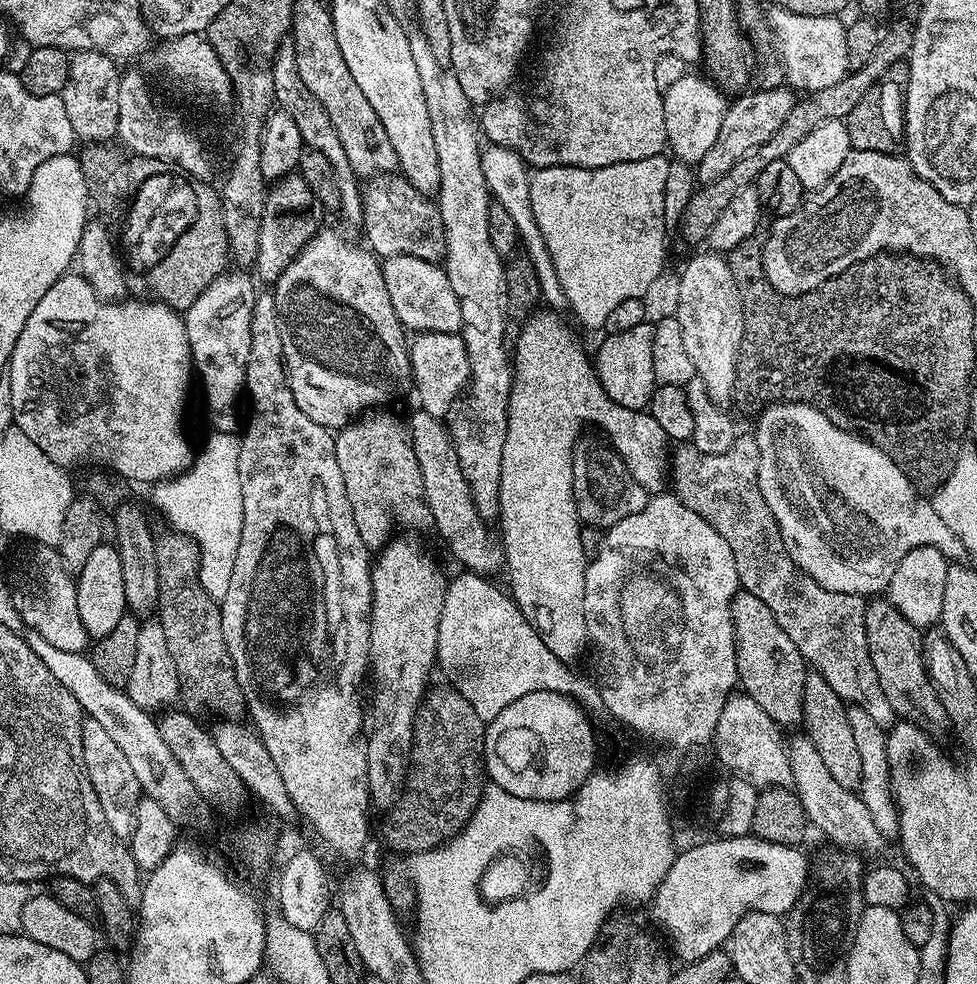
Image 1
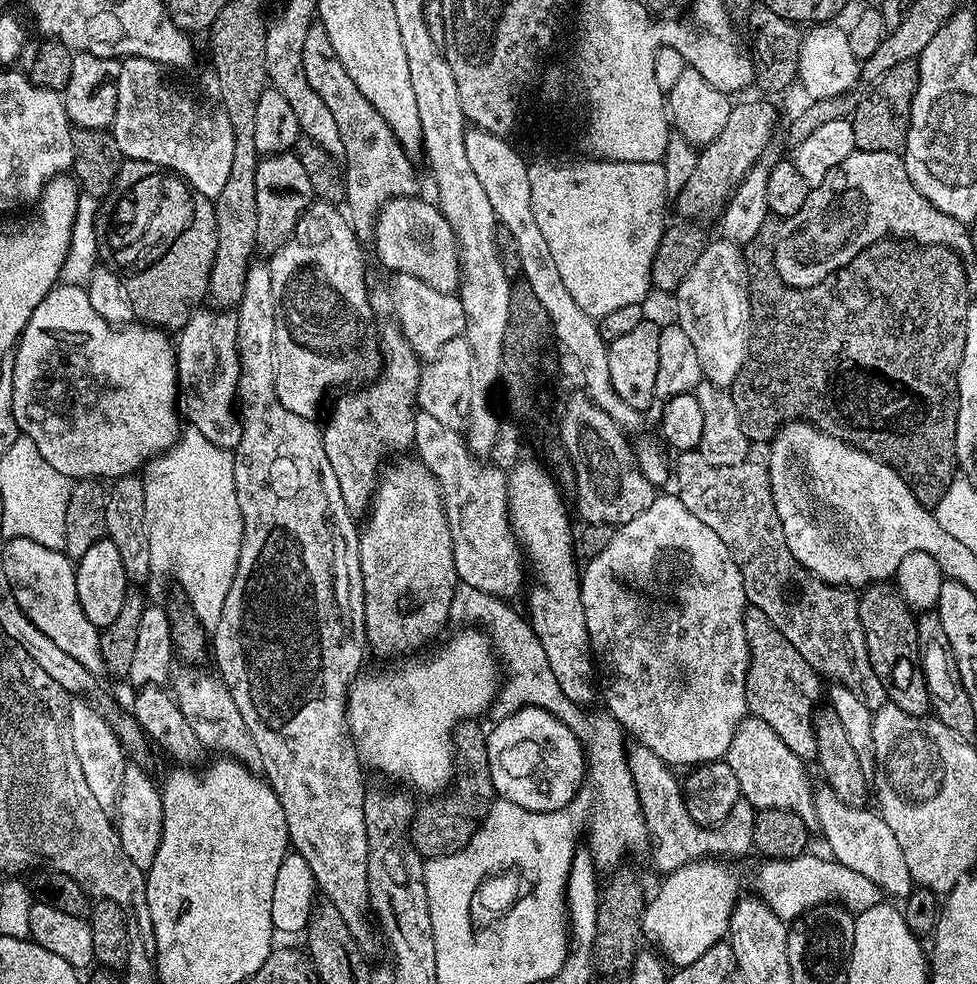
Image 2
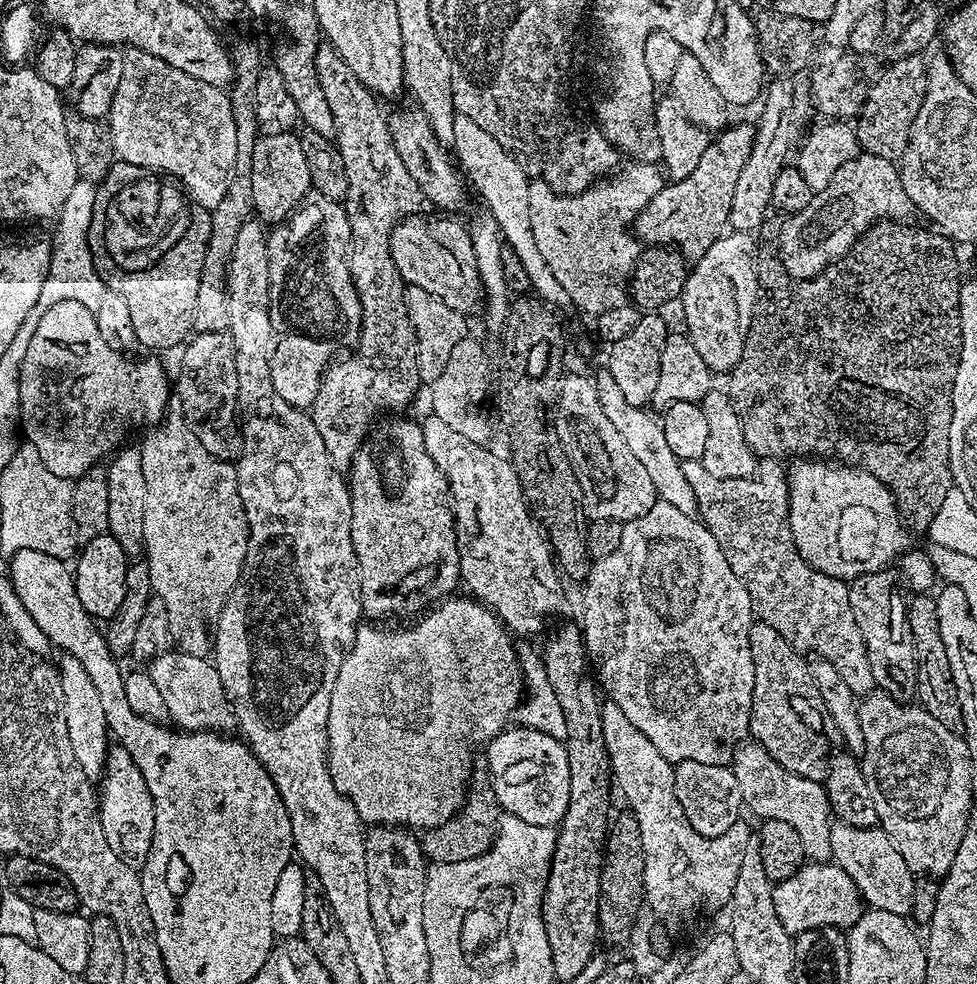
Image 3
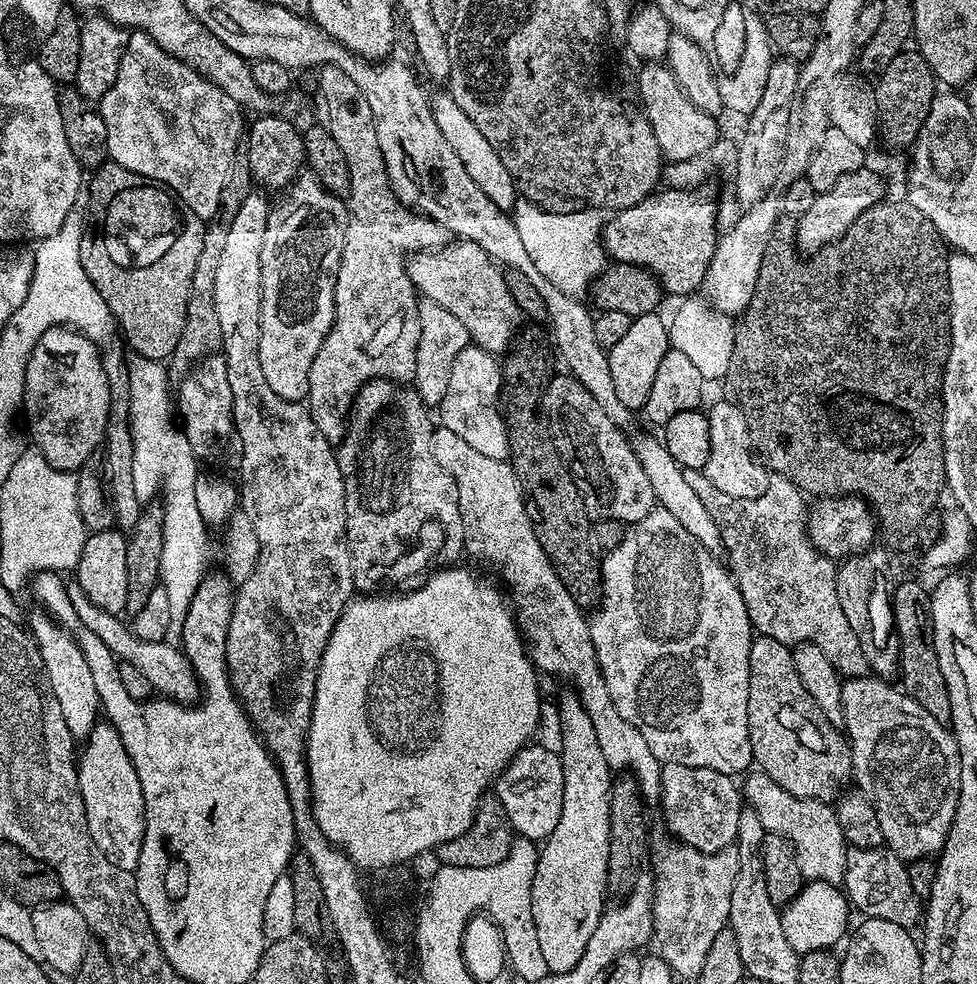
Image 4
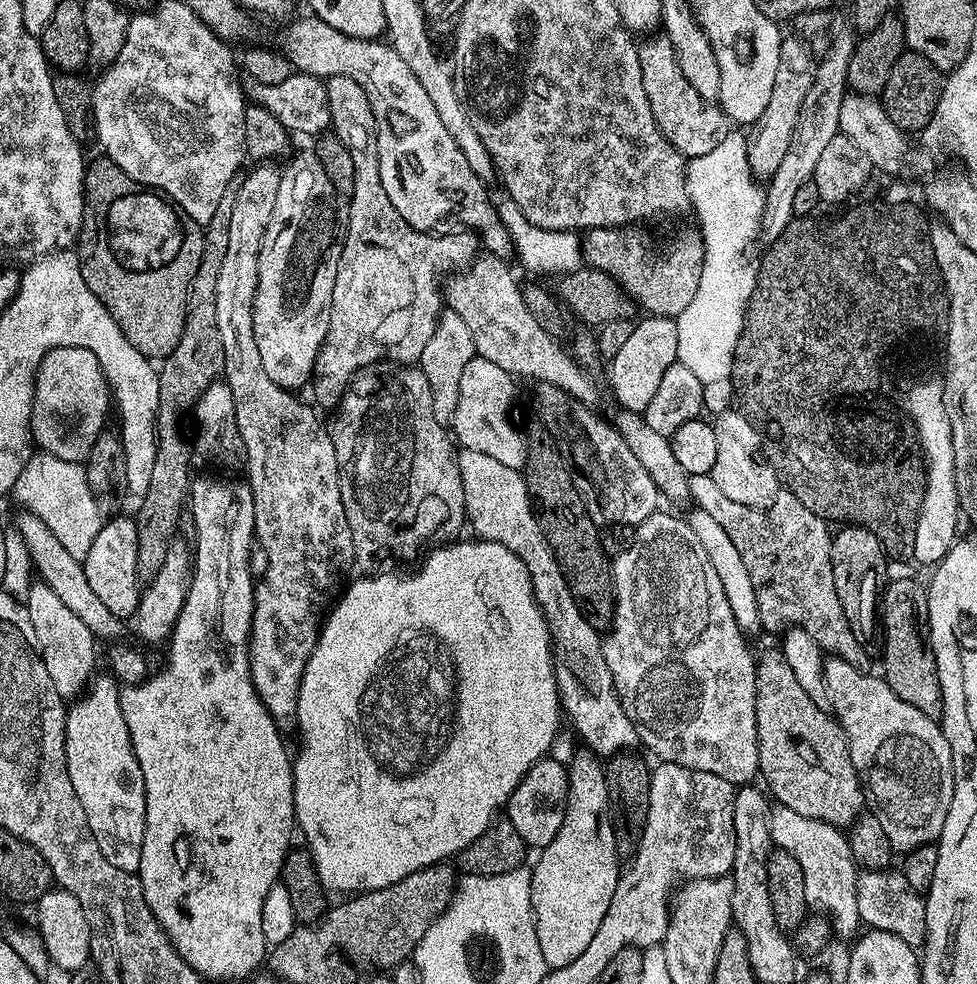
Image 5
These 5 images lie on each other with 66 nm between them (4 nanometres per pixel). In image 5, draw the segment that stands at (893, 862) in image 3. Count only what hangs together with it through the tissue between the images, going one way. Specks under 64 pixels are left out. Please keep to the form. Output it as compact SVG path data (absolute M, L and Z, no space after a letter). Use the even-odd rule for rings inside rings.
M885 870L883 872L861 871L856 877L856 897L861 925L878 932L889 932L910 947L919 949L928 936L926 930L925 897L912 889L906 882L903 871Z

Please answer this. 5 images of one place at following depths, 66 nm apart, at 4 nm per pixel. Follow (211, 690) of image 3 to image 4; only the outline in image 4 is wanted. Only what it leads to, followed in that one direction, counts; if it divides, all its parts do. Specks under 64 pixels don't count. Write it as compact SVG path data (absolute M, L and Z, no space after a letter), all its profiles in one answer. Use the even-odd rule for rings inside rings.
M69 583L68 593L80 622L88 630L98 634L98 638L102 638L102 642L106 642L106 647L116 655L117 661L140 668L152 683L153 689L161 697L171 698L181 704L192 704L201 699L200 677L192 668L192 661L188 659L183 647L169 644L167 639L143 640L138 638L138 634L132 631L125 621L124 624L120 621L121 617L117 613L103 612L101 608L94 606L94 602L90 602L90 598L86 596L82 586L78 583Z

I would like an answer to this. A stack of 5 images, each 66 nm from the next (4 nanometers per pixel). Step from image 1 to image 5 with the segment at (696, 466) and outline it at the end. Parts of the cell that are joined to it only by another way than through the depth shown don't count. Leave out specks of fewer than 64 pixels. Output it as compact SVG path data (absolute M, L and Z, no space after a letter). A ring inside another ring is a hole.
M711 475L689 476L688 494L699 511L710 514L710 518L726 530L746 570L750 570L750 582L754 582L758 614L765 633L780 634L789 626L795 626L806 630L828 656L842 658L861 670L869 667L865 641L854 634L842 610L842 602L838 602L838 590L834 590L833 533L828 532L829 525L823 518L806 510L787 490L777 492L775 502L763 510L730 502L730 498L718 490Z

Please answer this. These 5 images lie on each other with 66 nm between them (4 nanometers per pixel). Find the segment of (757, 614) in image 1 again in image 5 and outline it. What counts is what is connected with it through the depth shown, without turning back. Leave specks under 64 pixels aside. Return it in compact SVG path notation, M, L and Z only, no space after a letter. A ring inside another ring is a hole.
M779 647L768 648L756 658L756 729L759 775L762 780L764 776L768 783L767 791L779 807L795 810L806 818L821 820L841 830L847 829L865 811L866 788L854 770L843 728L825 709L810 702L810 694L806 694L806 690L802 690L802 685L795 680Z

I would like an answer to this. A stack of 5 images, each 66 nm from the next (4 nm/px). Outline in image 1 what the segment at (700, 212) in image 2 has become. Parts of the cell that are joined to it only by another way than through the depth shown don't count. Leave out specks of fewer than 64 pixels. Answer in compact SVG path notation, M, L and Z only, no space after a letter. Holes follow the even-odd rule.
M781 86L774 90L762 90L756 88L743 94L737 95L736 100L727 105L724 109L722 127L718 130L718 142L706 150L706 158L702 158L700 163L695 165L694 171L697 181L707 182L722 178L722 174L727 174L746 154L750 154L755 148L760 148L762 142L770 142L774 130L782 126L782 121L790 114L797 97L793 89L788 86Z

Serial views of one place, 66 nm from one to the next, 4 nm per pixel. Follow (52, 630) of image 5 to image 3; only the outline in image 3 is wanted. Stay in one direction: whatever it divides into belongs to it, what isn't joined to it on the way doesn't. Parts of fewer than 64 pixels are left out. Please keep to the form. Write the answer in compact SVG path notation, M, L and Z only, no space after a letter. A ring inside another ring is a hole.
M67 654L61 655L61 657L58 671L62 686L66 734L70 734L70 750L74 750L74 758L78 758L86 778L96 782L103 777L104 763L110 747L106 713L102 710L102 701L98 699L98 689L94 687L94 682L90 682L90 674L86 674L82 662L78 662L78 658Z

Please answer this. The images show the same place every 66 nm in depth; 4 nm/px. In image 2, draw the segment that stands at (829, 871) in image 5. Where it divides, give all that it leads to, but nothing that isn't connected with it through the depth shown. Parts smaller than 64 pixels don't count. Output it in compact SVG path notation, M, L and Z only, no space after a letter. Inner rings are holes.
M747 715L734 730L734 738L730 738L726 763L734 770L734 778L738 778L740 795L758 810L777 808L792 812L805 824L812 826L816 822L814 806L814 783L808 778L805 761L796 756L784 742L766 726L757 716Z

